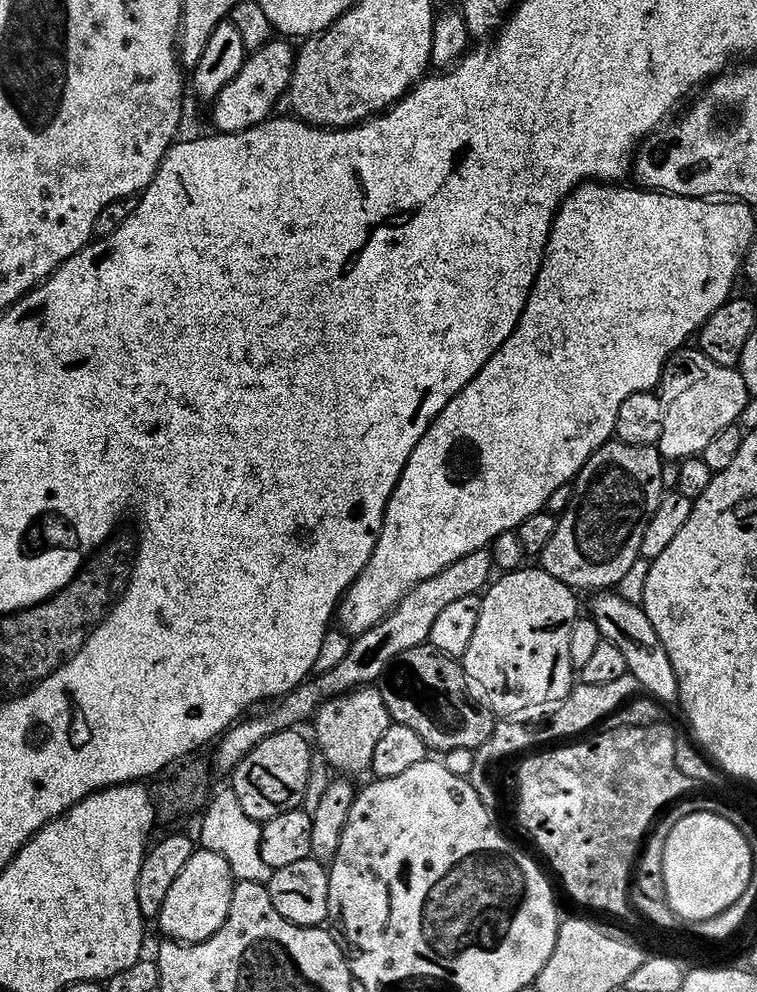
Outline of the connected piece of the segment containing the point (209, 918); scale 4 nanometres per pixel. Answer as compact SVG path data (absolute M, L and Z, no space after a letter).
M216 850L193 851L190 862L186 862L182 874L178 874L174 886L170 886L158 913L158 921L160 920L168 938L176 938L180 928L188 928L189 945L202 944L214 934L218 934L230 910L234 887L232 876L234 876L233 867Z

